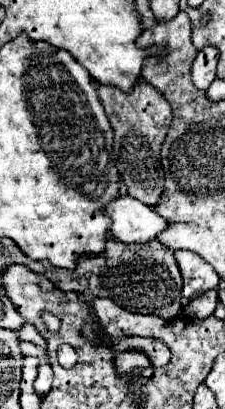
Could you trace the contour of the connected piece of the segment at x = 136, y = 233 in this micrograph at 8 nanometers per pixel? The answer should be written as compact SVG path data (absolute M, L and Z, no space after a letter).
M121 193L107 203L105 215L111 219L113 237L123 243L151 241L167 227L163 217L127 193Z

